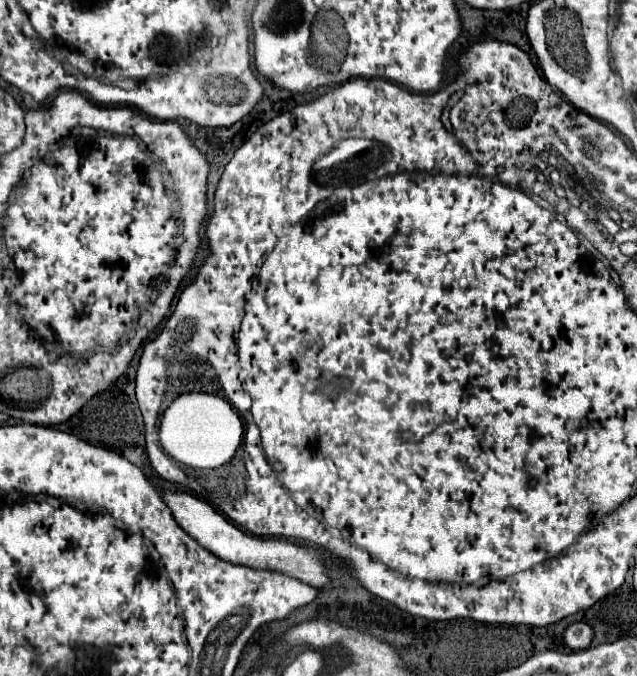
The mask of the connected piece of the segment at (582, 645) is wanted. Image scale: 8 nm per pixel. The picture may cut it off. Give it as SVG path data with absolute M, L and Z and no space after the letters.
M575 622L575 624L567 626L563 640L571 650L585 650L593 642L593 628L585 622Z

